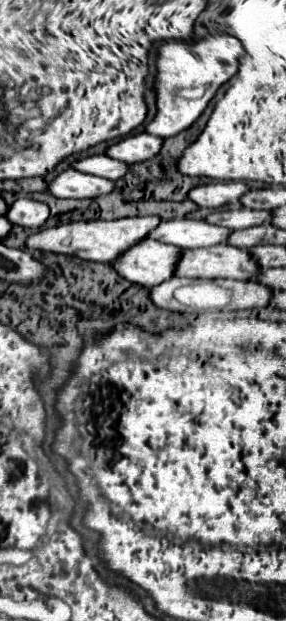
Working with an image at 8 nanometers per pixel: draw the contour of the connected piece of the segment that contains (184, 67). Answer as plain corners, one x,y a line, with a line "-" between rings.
214,34
194,42
164,42
158,50
158,114
146,126
146,132
170,138
190,128
206,110
216,90
238,72
238,60
244,54
244,46
236,36

